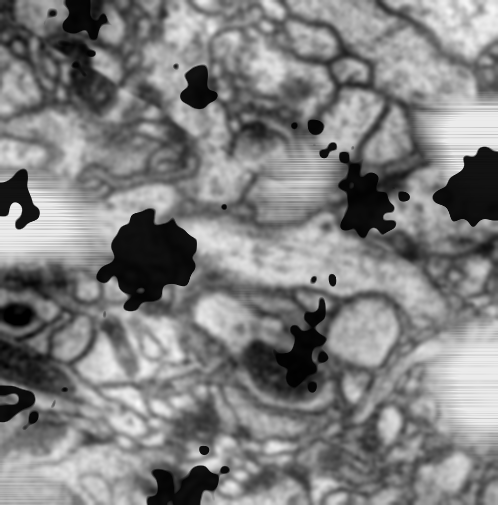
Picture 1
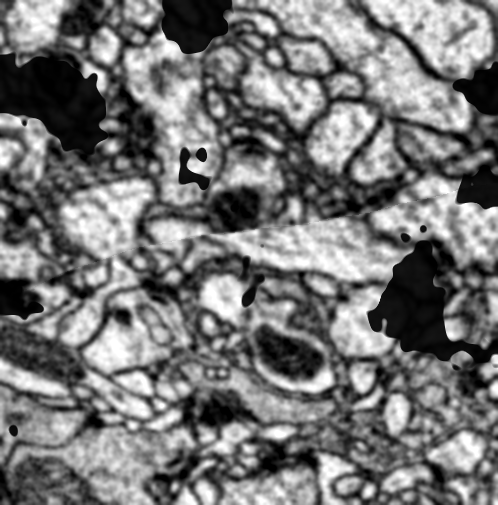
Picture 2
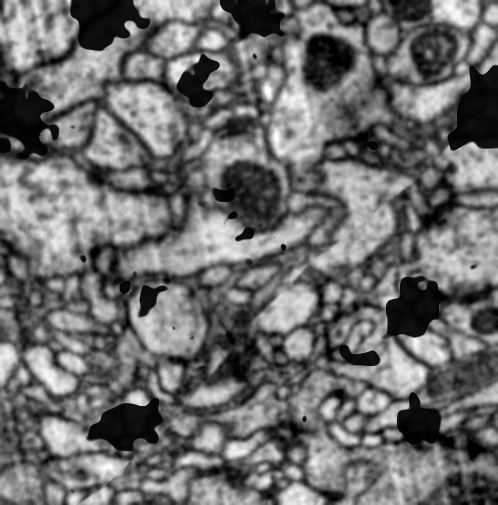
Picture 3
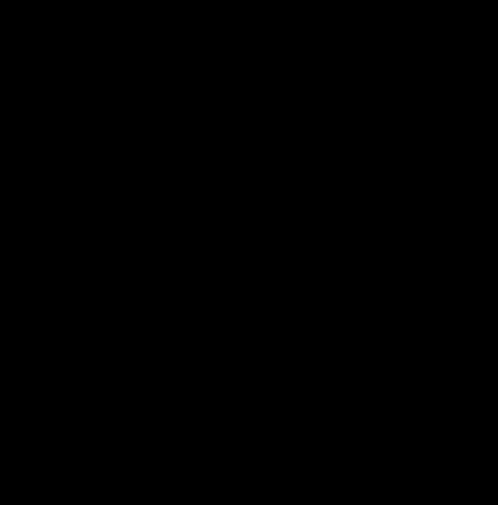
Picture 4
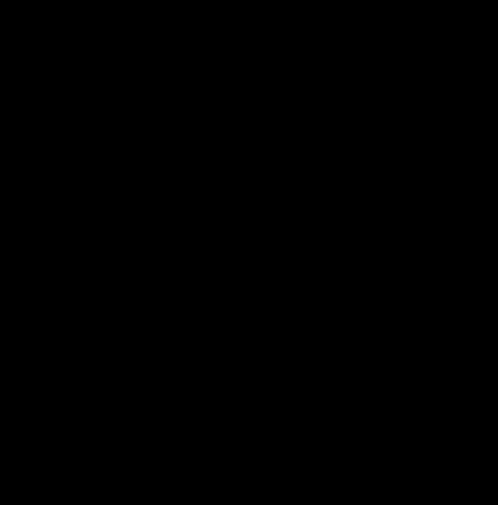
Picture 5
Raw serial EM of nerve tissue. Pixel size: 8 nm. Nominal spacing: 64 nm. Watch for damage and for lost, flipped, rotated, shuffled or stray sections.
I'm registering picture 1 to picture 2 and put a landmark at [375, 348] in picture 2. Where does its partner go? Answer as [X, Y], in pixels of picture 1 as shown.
[367, 363]

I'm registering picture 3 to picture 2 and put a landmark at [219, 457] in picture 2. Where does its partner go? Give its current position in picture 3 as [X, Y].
[287, 475]

